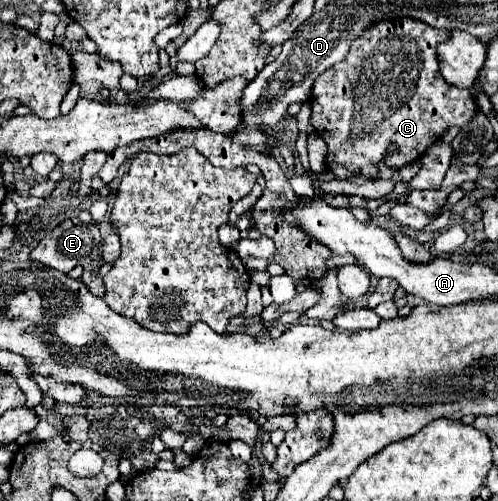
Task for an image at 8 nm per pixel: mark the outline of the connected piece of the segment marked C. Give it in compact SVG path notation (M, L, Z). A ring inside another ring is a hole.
M402 18L402 22L378 22L378 26L370 26L370 30L366 30L366 34L362 34L362 38L354 40L354 46L350 46L350 54L346 54L346 58L342 62L338 62L334 68L324 70L314 86L312 86L312 100L310 100L310 108L312 108L312 126L318 130L318 134L326 140L328 144L328 170L338 176L338 178L350 178L350 176L376 176L378 168L376 164L380 160L384 160L388 166L392 168L402 168L410 162L414 162L416 158L420 158L440 136L446 128L450 126L466 126L474 114L476 114L476 102L474 96L470 94L470 90L462 90L456 86L450 86L438 70L438 54L436 54L436 46L440 42L444 42L446 38L450 38L450 30L434 30L432 26L426 26L424 22L410 22L408 18Z

